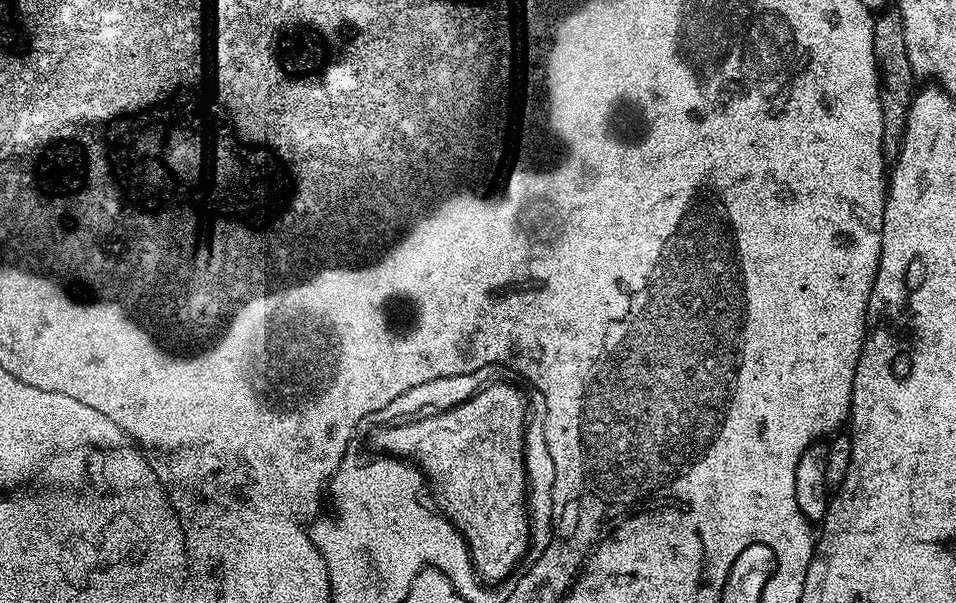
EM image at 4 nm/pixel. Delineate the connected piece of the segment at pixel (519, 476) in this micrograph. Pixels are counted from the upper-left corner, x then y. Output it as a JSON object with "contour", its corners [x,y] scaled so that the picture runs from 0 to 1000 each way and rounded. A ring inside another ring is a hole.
{"contour":[[[515,643],[515,650],[498,657],[496,667],[453,682],[453,690],[440,688],[426,700],[400,706],[396,730],[389,740],[395,750],[407,743],[433,756],[448,776],[460,836],[490,882],[494,915],[498,915],[498,935],[502,935],[506,955],[535,957],[539,935],[549,927],[544,909],[554,907],[545,673],[543,643],[536,650],[531,643]]]}

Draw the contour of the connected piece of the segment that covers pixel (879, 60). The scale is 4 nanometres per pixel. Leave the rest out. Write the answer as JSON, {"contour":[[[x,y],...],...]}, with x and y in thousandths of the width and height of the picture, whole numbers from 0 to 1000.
{"contour":[[[922,18],[912,35],[912,48],[914,50],[914,96],[921,124],[921,167],[925,211],[923,242],[926,260],[936,262],[940,259],[941,242],[946,237],[946,211],[960,129],[954,121],[952,96],[948,91],[948,50],[944,43],[940,18]]]}

